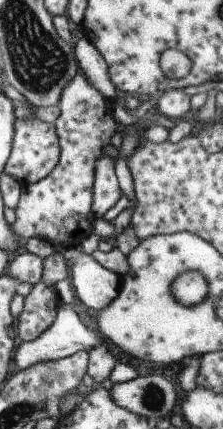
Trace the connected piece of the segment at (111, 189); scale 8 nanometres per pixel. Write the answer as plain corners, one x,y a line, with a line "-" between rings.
104,155
96,161
94,201
92,201
92,211
96,218
101,217
110,207
114,207
118,203
118,199
122,197
122,190
120,190
113,165
114,163
108,155

